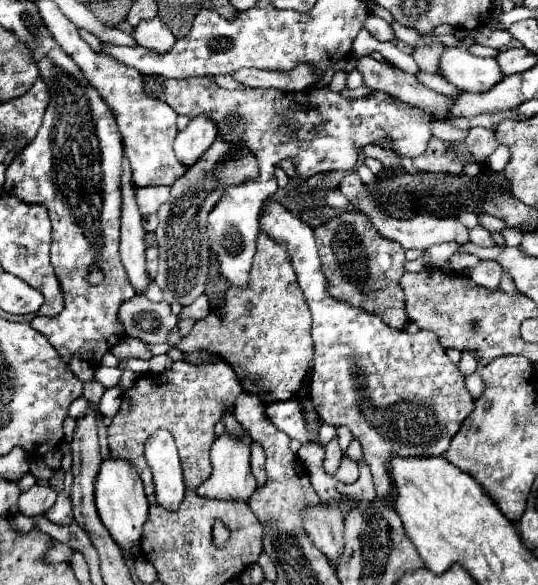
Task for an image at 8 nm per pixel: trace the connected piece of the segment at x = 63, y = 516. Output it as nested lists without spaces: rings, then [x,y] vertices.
[[[60,491],[58,493],[58,499],[54,503],[54,507],[46,513],[46,517],[56,523],[56,525],[70,525],[74,523],[74,513],[72,513],[72,503],[70,503],[70,497]]]

